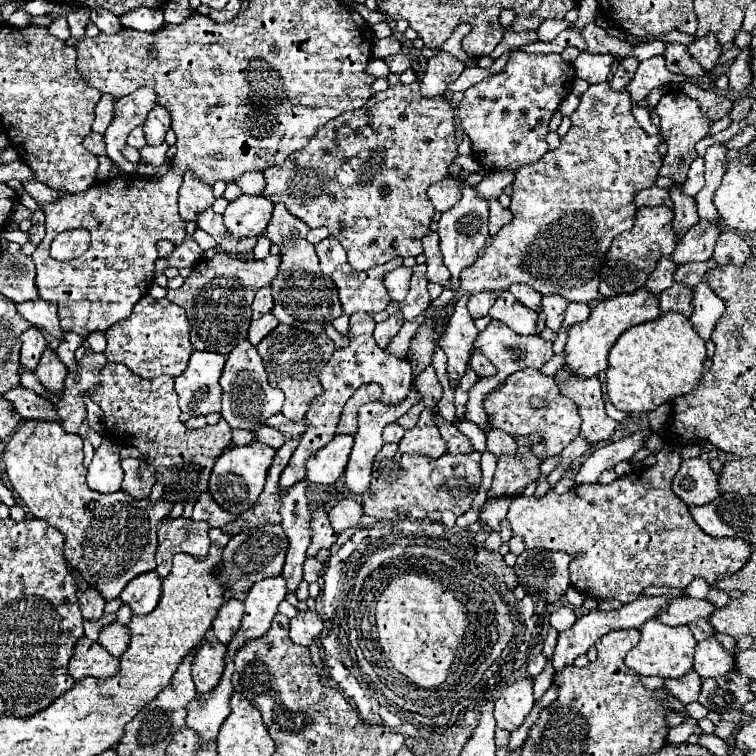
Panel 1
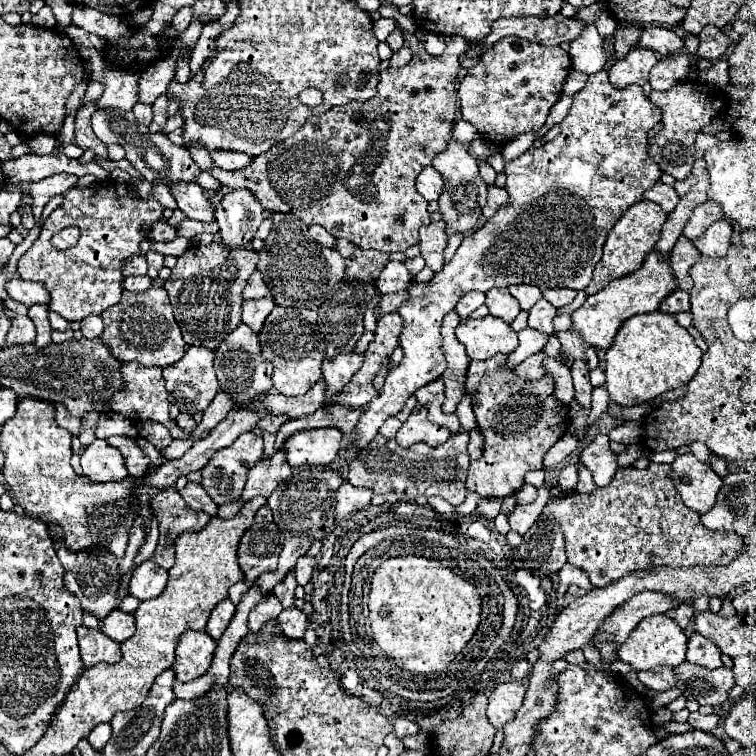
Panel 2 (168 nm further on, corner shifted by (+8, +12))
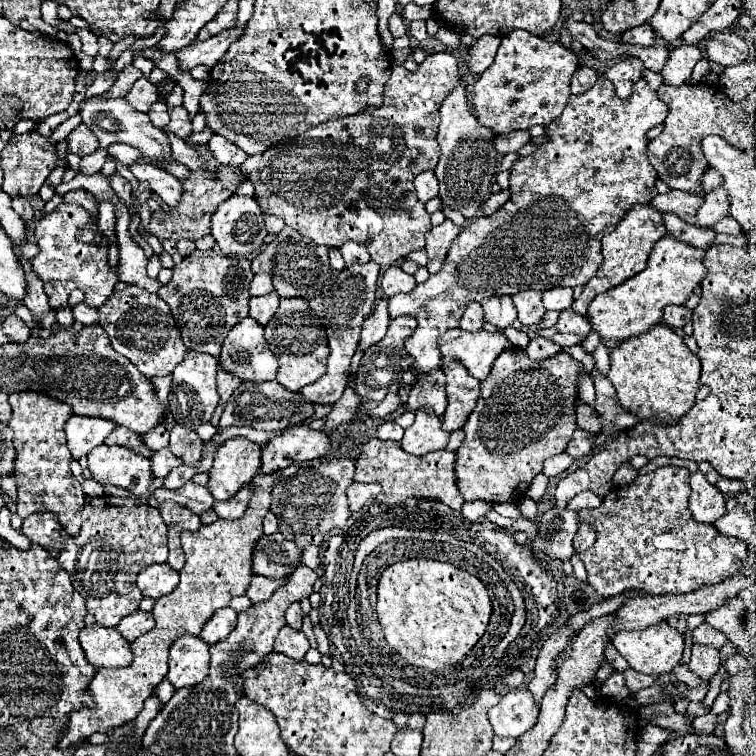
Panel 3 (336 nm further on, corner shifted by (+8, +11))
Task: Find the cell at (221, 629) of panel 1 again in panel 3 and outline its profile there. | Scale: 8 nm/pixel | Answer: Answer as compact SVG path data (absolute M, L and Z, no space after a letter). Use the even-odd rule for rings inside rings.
M230 607L218 609L218 611L210 617L210 621L204 625L200 637L202 637L208 645L214 645L214 643L218 643L218 641L224 641L224 639L232 633L232 629L236 627L236 617L238 617L236 611L230 609Z

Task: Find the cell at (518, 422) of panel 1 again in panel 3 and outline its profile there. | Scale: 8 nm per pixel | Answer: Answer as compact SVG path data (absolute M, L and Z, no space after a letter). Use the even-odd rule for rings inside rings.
M534 337L534 339L530 339L530 343L526 347L528 357L536 359L536 361L548 359L548 357L556 355L558 351L562 351L562 349L552 339L546 339L546 337Z

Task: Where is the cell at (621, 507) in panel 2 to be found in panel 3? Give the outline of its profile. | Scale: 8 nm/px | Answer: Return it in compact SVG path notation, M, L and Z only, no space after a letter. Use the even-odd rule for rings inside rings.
M660 467L648 475L638 475L628 487L614 487L602 501L598 509L580 511L580 519L592 521L596 527L596 543L580 553L586 565L588 583L602 595L614 597L630 589L640 589L648 595L678 595L694 591L702 585L714 585L732 577L742 565L748 549L744 541L724 537L714 525L698 523L692 519L688 509L690 471L684 467Z

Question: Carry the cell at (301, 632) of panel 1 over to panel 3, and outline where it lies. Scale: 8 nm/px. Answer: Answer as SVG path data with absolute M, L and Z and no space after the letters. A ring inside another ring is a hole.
M288 625L280 629L276 641L274 641L274 651L276 653L282 653L282 655L288 655L296 661L304 659L306 651L310 649L310 643L306 639L306 635L302 631L296 631L296 629L290 629Z

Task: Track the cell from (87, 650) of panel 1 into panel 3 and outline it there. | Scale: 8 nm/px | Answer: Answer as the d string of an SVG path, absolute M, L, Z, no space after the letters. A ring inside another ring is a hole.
M84 627L80 631L80 645L94 667L128 667L134 659L130 643L116 629Z

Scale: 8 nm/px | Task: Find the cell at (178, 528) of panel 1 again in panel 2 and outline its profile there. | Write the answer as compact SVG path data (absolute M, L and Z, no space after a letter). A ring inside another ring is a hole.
M166 488L152 498L152 512L158 518L158 546L150 560L154 560L160 568L170 570L174 566L174 540L182 532L202 530L210 520L206 512L196 512L186 506L176 488Z

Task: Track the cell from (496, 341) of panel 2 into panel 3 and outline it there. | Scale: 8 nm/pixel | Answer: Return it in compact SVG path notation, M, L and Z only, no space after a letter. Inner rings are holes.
M450 329L446 333L440 335L440 353L442 353L442 361L458 361L462 363L468 373L472 377L476 377L478 381L484 381L492 369L492 363L496 361L496 357L504 351L510 349L510 341L504 337L504 333L488 333L488 331L478 331L478 333L468 333L462 329Z

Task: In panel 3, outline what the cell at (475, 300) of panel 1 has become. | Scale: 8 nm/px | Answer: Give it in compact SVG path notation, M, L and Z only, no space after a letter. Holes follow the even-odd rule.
M468 303L464 317L460 321L460 329L464 331L482 331L482 323L484 323L484 313L482 313L482 305L480 303Z

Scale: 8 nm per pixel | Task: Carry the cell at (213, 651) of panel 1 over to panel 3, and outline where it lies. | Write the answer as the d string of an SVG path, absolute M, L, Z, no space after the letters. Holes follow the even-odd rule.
M194 635L178 637L170 647L166 679L176 687L192 687L208 675L208 645Z

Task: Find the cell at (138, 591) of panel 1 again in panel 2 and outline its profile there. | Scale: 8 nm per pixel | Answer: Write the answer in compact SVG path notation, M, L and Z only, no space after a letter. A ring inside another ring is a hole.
M146 560L134 568L128 594L138 600L150 600L150 598L156 598L164 590L166 582L168 582L168 572L156 566L152 560Z

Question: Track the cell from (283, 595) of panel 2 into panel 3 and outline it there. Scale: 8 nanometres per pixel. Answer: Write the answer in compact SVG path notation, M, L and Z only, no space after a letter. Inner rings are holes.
M300 603L290 605L288 611L286 611L286 623L288 623L292 629L300 631L300 629L302 629L302 619L304 619L304 613L302 613L302 609L300 609Z

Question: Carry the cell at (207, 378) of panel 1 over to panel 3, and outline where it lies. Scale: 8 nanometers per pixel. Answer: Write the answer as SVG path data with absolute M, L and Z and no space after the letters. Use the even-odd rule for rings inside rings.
M188 351L184 361L174 369L172 389L168 395L168 409L178 425L196 431L202 423L210 421L220 401L220 395L216 391L216 369L218 369L218 361L212 355L196 353L196 351Z

